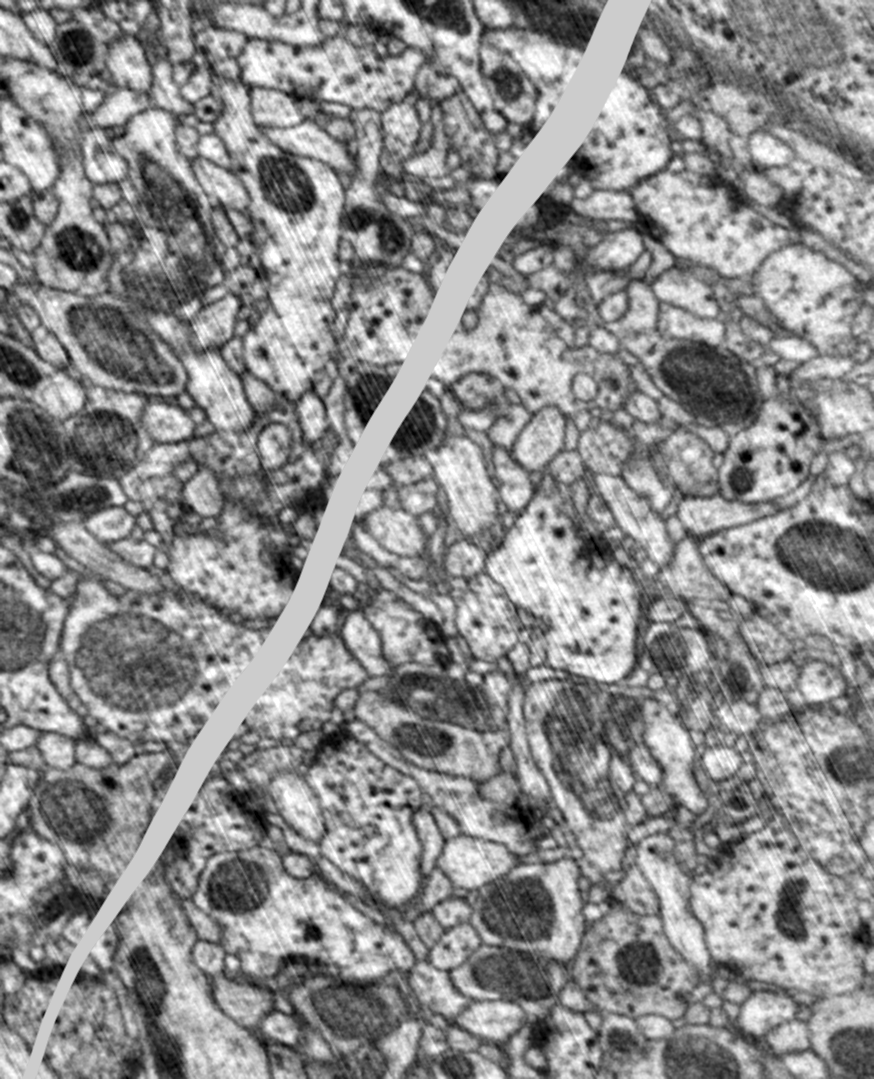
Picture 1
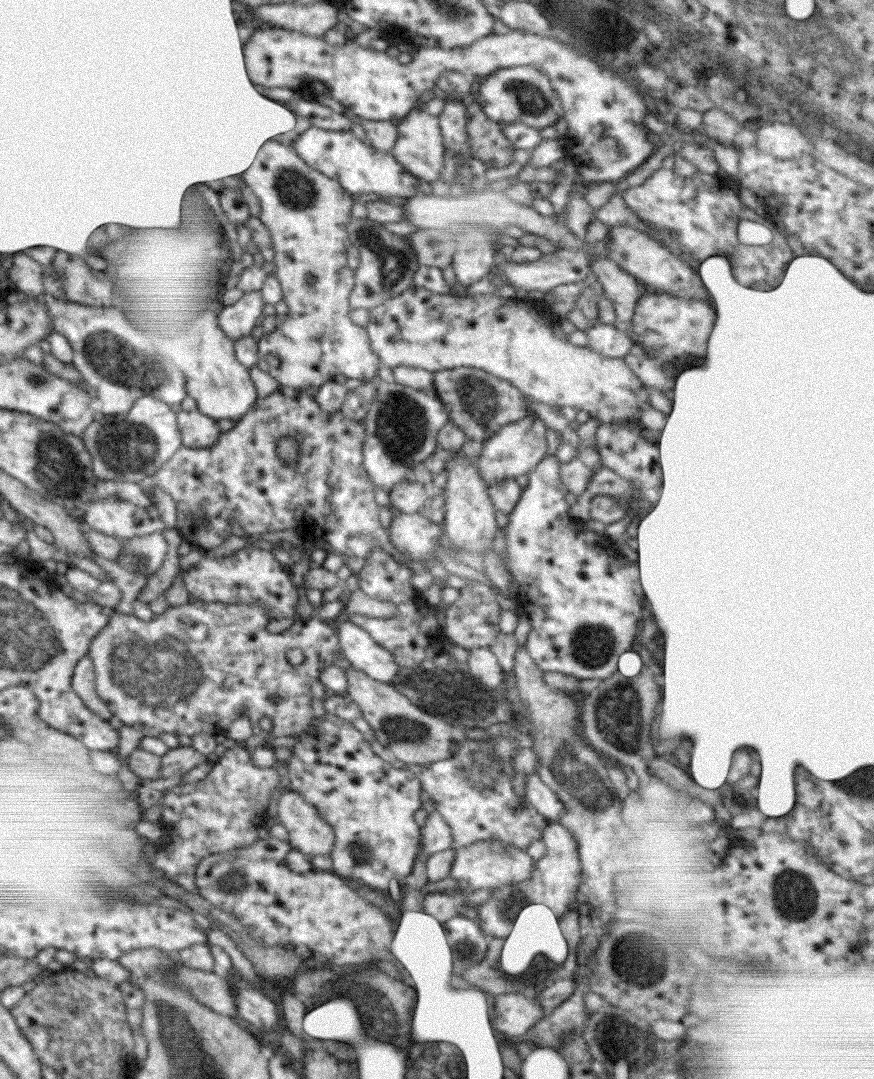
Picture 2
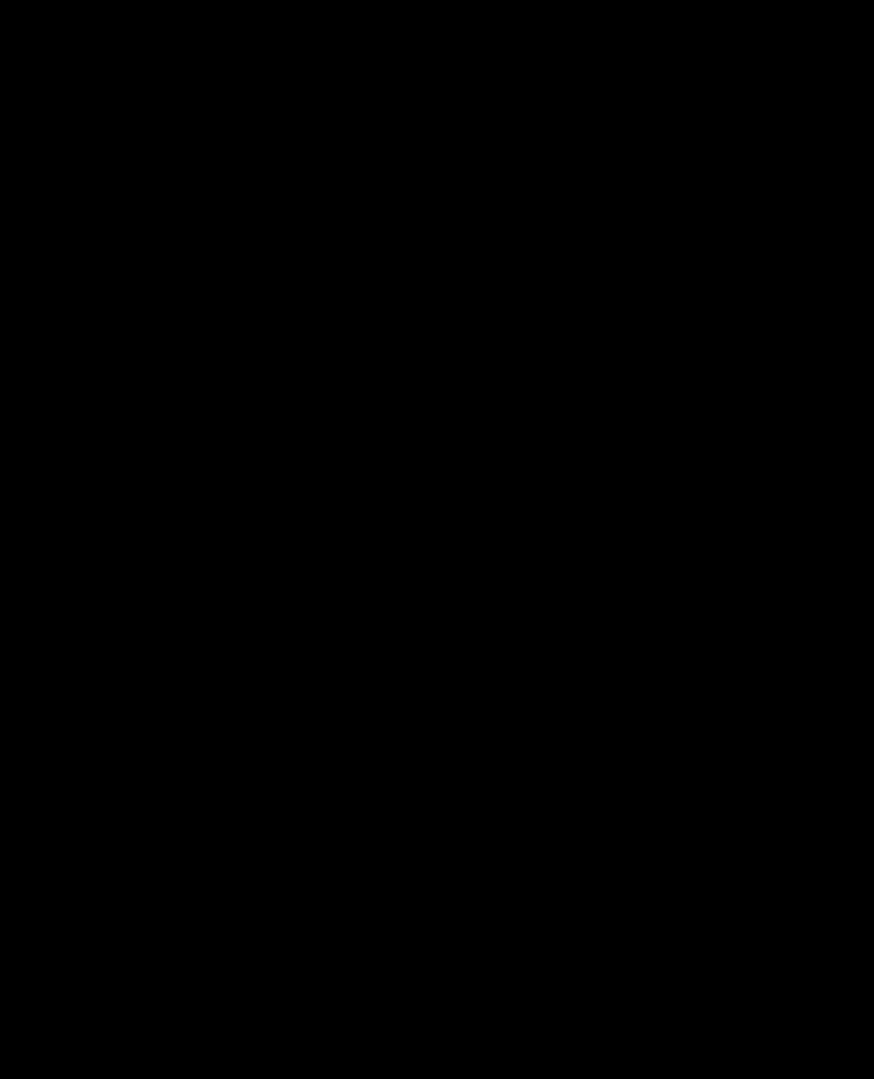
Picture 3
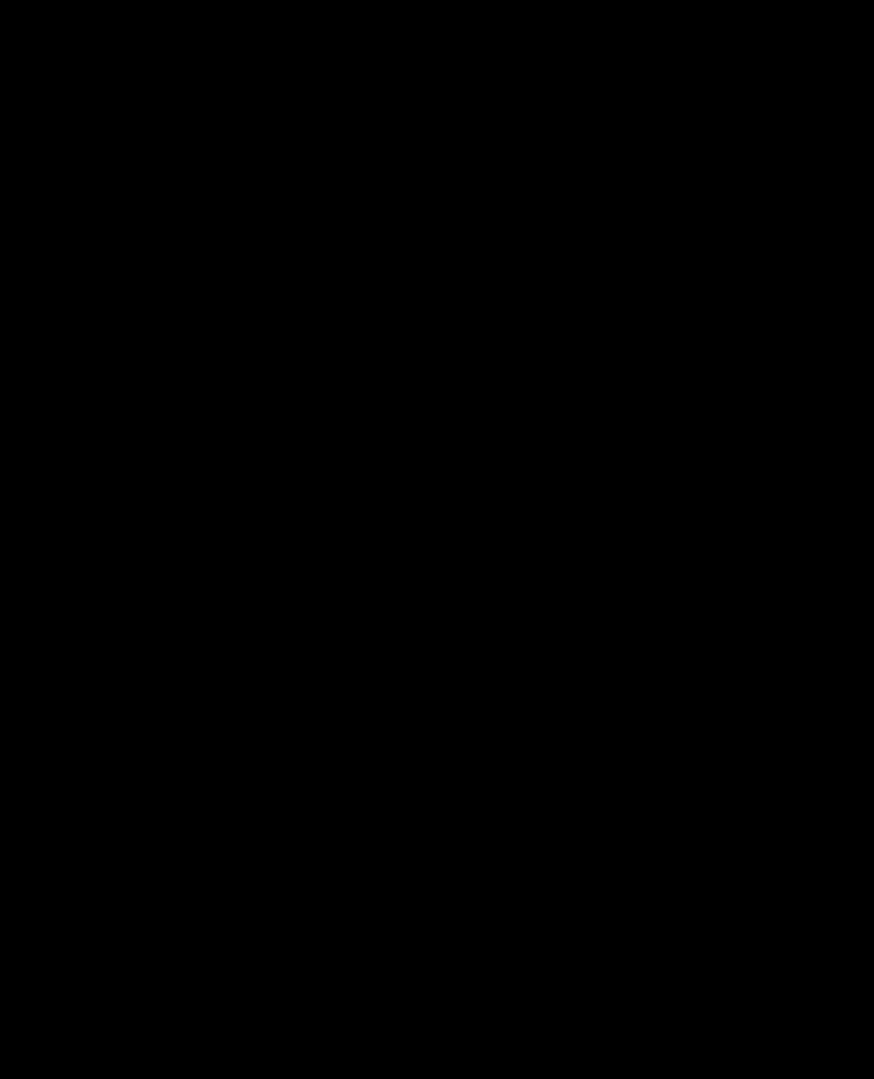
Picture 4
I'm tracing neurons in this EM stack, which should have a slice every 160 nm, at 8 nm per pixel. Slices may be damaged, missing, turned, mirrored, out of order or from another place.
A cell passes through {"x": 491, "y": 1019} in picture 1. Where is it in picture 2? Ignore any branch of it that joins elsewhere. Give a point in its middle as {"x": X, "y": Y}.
{"x": 516, "y": 1016}

